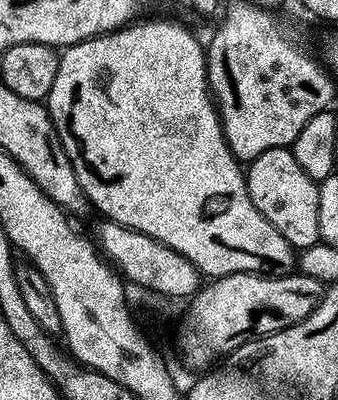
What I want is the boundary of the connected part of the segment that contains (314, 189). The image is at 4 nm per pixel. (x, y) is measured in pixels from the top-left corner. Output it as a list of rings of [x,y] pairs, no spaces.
[[[276,147],[275,149],[267,149],[267,153],[259,153],[259,157],[255,157],[248,164],[245,184],[255,209],[259,209],[259,213],[263,213],[263,217],[267,217],[267,221],[271,221],[271,225],[275,225],[275,229],[279,229],[279,233],[283,233],[285,240],[294,249],[304,249],[321,242],[321,234],[319,233],[319,183],[318,180],[307,177],[307,173],[303,173],[299,161],[295,161],[290,148]]]

